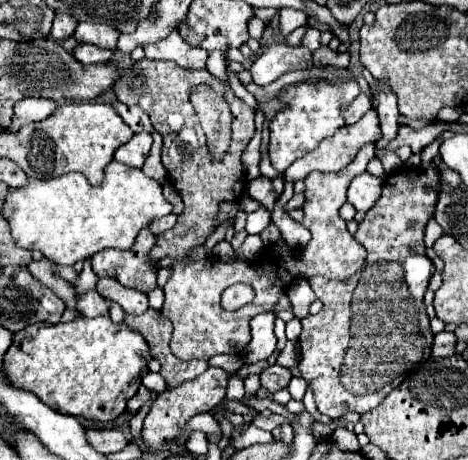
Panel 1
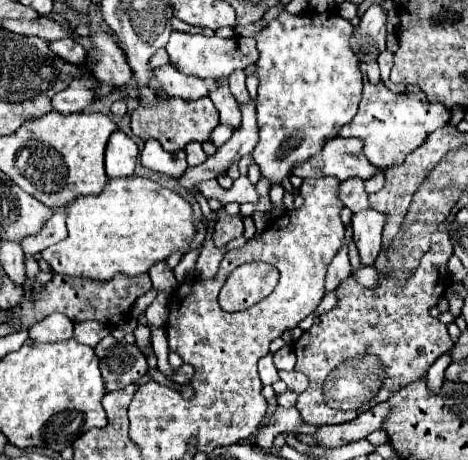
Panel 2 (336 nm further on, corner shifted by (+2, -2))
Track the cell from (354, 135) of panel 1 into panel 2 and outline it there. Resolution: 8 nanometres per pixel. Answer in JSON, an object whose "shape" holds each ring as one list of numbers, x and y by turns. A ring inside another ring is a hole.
{"shape":[[383,81,377,85,365,83,363,99,359,103,359,111,351,123,343,125,341,137,357,137,365,143,365,157,381,169,401,165,409,153,413,153,421,143,425,143,427,135,435,129,441,129,449,123,451,111,441,103,429,103,425,93,419,87,411,87,405,93,393,93,385,87]]}

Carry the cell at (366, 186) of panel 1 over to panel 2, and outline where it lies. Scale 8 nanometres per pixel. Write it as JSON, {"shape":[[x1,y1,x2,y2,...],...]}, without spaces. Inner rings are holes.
{"shape":[[367,209,353,215,353,241,361,255,363,265,373,265,381,251,381,229,385,225,385,215]]}

